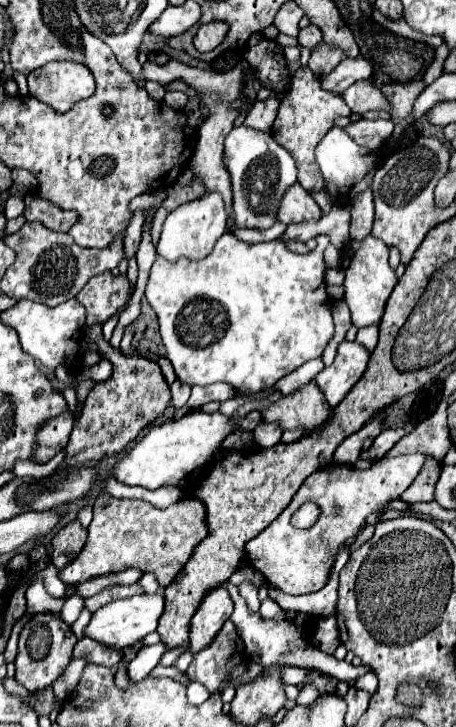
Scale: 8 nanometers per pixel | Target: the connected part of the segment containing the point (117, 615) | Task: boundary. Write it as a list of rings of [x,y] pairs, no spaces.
[[[161,592],[139,594],[139,596],[125,598],[125,600],[109,602],[93,614],[89,626],[85,628],[85,636],[93,638],[93,640],[101,640],[107,646],[127,648],[127,646],[141,642],[147,634],[157,630],[157,620],[159,620],[161,612],[163,612],[163,594]]]

